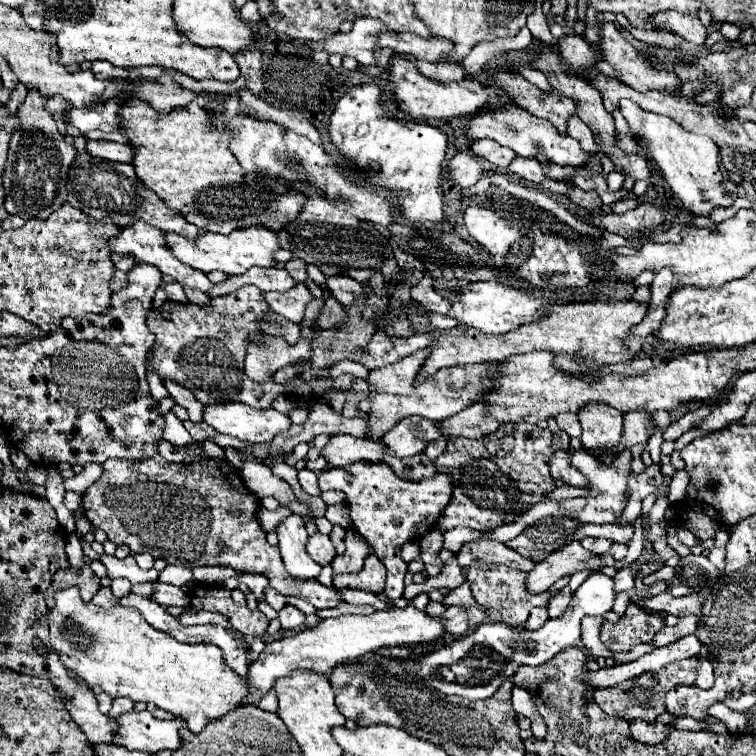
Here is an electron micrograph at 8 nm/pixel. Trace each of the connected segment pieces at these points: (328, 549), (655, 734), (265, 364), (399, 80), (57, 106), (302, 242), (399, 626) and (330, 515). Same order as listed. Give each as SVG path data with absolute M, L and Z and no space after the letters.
M318 532L308 538L306 550L308 550L308 554L310 554L310 558L314 562L320 562L320 566L330 564L334 560L334 556L336 556L336 550L334 550L330 538L324 536L324 534L318 534Z
M660 714L656 716L654 724L648 724L644 720L632 720L630 722L630 734L636 736L640 742L648 742L648 744L656 744L662 742L666 738L666 728L670 726L674 718L668 714Z
M264 334L264 346L248 346L246 376L250 376L252 382L264 382L264 378L270 378L278 368L294 360L308 360L310 354L312 346L304 338L300 338L296 346L288 346L282 338Z
M392 56L390 60L390 82L392 82L392 96L400 110L404 110L414 120L430 120L430 118L456 118L456 116L472 116L486 104L498 102L498 88L486 88L476 80L462 80L462 82L438 82L426 78L418 72L412 60L402 56Z
M50 96L50 98L46 98L46 106L48 106L48 112L50 114L56 114L56 112L66 114L68 108L70 108L68 100L64 100L62 96Z
M312 194L302 206L302 214L288 222L284 230L276 232L280 248L292 250L292 256L306 260L308 264L324 270L326 276L350 276L358 282L368 280L374 272L394 274L398 270L388 238L374 226L354 218L338 206L326 202L322 196Z
M412 604L406 608L390 608L386 612L374 612L370 616L346 614L338 618L322 620L316 628L308 628L304 632L296 632L294 636L286 636L280 640L272 640L260 652L258 660L250 666L246 682L250 686L250 694L244 702L256 704L260 698L274 686L278 678L292 674L294 670L312 670L318 674L328 674L338 664L356 660L368 652L374 652L384 646L406 646L420 642L436 642L444 636L440 618L430 618L424 612L416 610Z
M336 504L336 506L328 506L326 510L326 518L335 525L340 525L344 529L350 528L350 514L348 514L348 504Z

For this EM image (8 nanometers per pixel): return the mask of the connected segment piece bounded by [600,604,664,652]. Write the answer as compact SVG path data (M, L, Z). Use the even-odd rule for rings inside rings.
M630 604L620 622L605 621L602 624L600 640L612 652L628 652L636 644L650 642L654 632L662 626L664 622L660 616L648 614L635 604Z

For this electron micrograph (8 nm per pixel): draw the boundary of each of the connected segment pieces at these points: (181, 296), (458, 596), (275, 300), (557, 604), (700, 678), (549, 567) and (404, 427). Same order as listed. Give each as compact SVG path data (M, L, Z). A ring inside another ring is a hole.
M160 282L160 288L166 292L168 300L174 300L174 302L188 302L188 298L186 298L186 294L184 294L184 290L182 290L182 286L180 286L178 282L172 282L172 284Z
M464 582L456 590L450 590L448 592L448 604L450 606L472 606L474 604L474 598L472 598L470 586Z
M296 284L286 292L264 292L264 300L268 300L270 310L282 314L292 322L300 322L304 318L304 308L314 296L304 284Z
M566 586L566 588L562 588L562 590L558 590L558 592L554 594L552 602L548 602L550 618L558 618L558 616L562 616L562 614L564 614L564 610L568 608L570 600L572 600L572 590L570 590L568 586Z
M702 660L702 662L698 664L698 668L696 668L696 682L694 682L694 686L706 690L706 688L712 688L712 684L714 684L712 664L710 664L708 660Z
M572 542L562 550L548 554L542 562L536 564L536 568L528 574L528 590L532 590L532 594L542 594L544 590L550 590L550 586L566 574L600 566L602 562L598 556L584 550L580 542Z
M408 416L400 420L392 430L388 430L382 442L386 444L388 454L404 458L424 452L426 444L438 436L442 436L442 432L436 428L436 422L420 416Z

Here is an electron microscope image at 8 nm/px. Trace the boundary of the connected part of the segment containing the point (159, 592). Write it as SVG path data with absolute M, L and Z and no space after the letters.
M152 582L154 592L152 592L152 600L162 604L162 606L188 606L188 594L182 592L180 588L172 586L172 584L164 584L164 582Z

